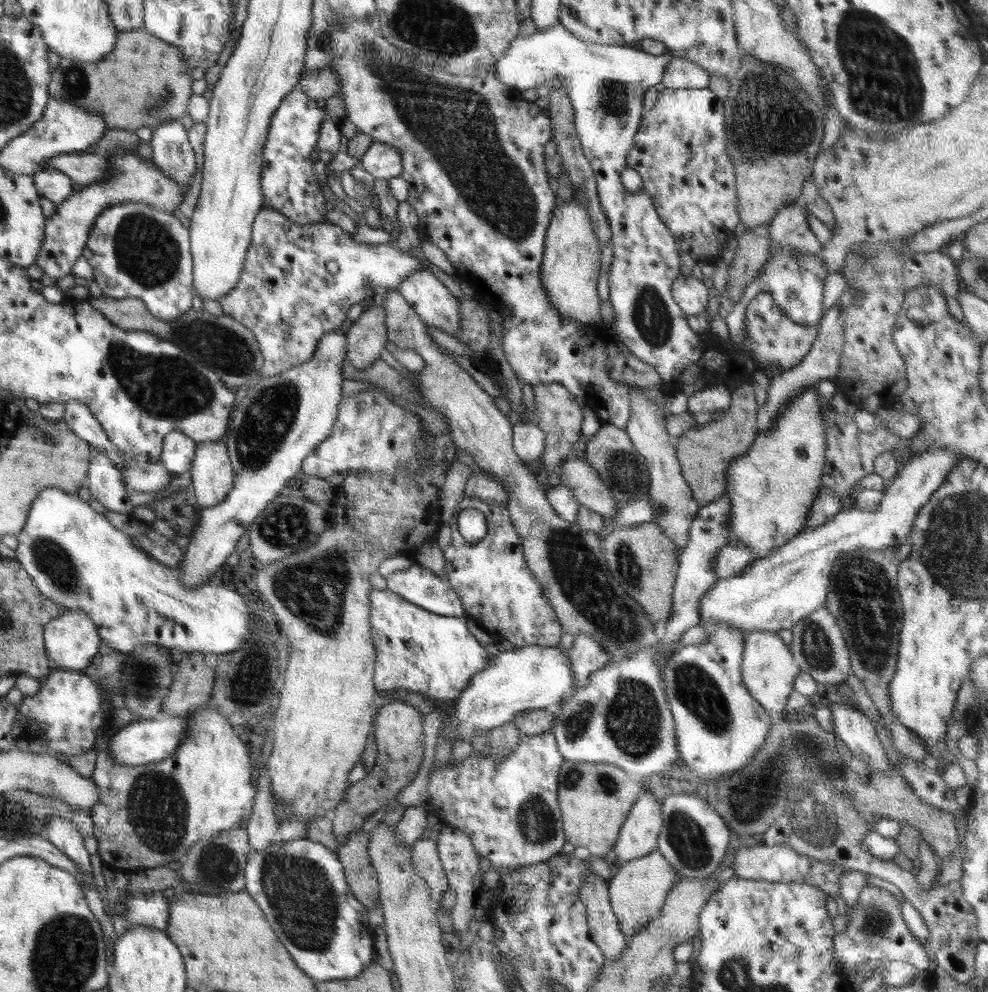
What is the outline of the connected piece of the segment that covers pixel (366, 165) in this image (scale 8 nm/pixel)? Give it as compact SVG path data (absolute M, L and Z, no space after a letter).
M374 142L360 158L360 166L374 178L391 179L402 174L402 155L396 147L384 143Z

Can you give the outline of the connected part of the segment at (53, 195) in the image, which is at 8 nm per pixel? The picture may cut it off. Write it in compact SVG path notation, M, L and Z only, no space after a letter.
M38 170L34 175L36 190L39 194L46 197L46 199L53 202L55 205L60 205L60 203L68 200L68 197L71 196L72 192L75 191L75 188L72 186L74 181L60 170Z

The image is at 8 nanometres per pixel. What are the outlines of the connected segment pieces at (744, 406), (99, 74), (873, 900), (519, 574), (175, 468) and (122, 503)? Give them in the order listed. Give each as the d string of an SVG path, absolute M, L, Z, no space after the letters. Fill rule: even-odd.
M744 384L731 392L732 402L720 419L706 426L691 428L675 436L677 459L692 496L699 507L714 502L726 488L726 470L735 459L746 454L757 436L757 410L754 386Z
M143 27L130 31L120 31L115 50L98 62L82 63L73 57L60 58L58 67L52 70L50 87L52 97L62 102L90 109L104 117L107 128L121 128L136 132L147 126L156 129L164 122L181 120L187 114L187 104L192 94L192 75L190 65L184 61L180 48L152 35Z
M866 885L858 894L858 901L847 912L846 931L833 938L834 952L845 973L862 968L866 961L884 958L884 961L902 961L911 964L918 972L930 968L931 953L910 932L901 914L900 902L883 887Z
M462 497L449 520L452 542L444 550L446 579L460 597L465 611L492 638L494 644L508 640L516 648L540 645L552 647L562 638L562 625L552 603L544 597L542 585L528 569L520 533L510 521L506 504L488 502L476 497ZM466 508L480 510L485 517L487 532L478 542L466 542L458 532L458 514Z
M174 430L163 440L160 464L169 472L189 472L196 452L197 442L184 432Z
M91 445L91 466L88 469L88 490L93 498L98 500L107 511L129 515L133 504L128 499L130 492L122 484L122 474L110 456Z

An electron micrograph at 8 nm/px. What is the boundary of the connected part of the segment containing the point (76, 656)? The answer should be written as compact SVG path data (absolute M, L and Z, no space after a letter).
M67 609L58 618L52 620L43 632L47 653L52 657L58 668L83 671L102 643L98 626L92 621L90 615L82 610Z

